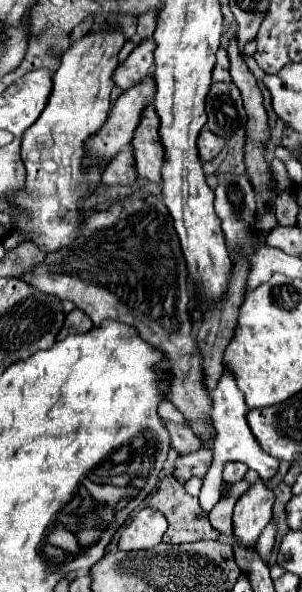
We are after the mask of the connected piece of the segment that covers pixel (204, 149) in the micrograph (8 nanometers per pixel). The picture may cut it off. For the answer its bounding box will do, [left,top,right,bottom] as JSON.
[197,128,223,162]

